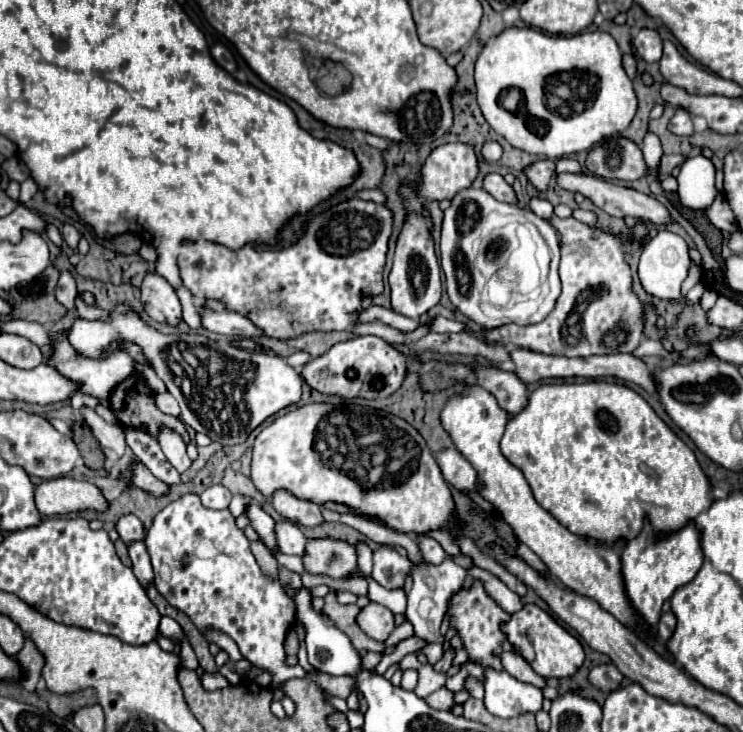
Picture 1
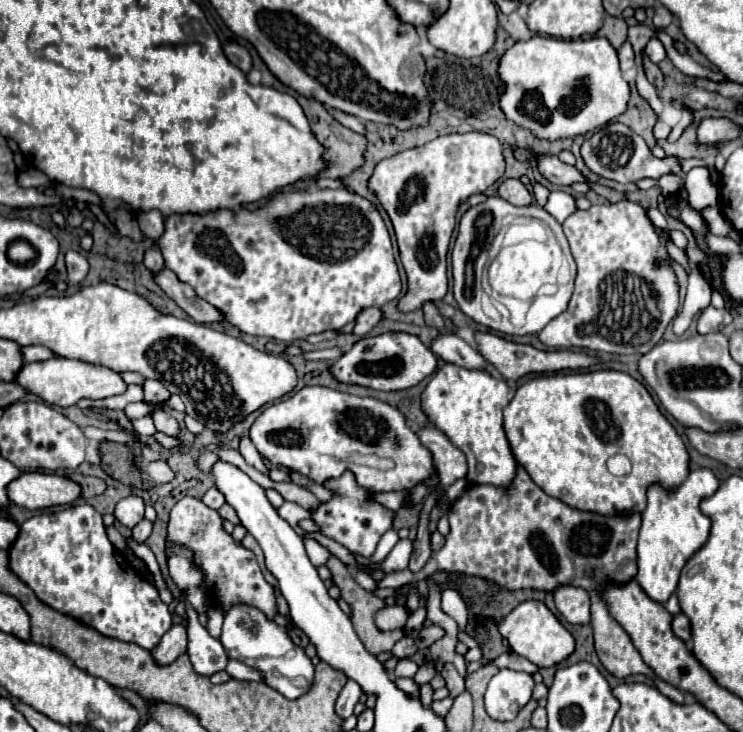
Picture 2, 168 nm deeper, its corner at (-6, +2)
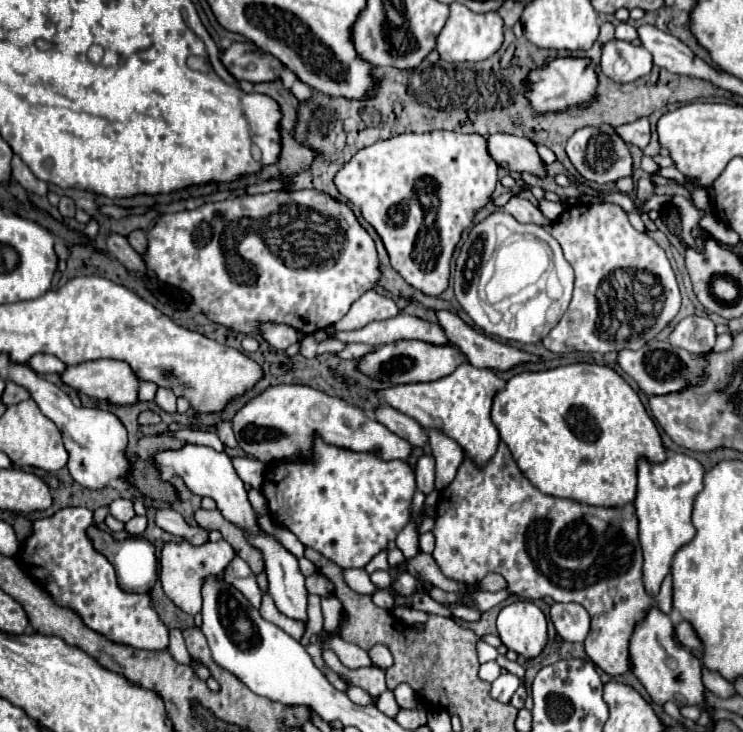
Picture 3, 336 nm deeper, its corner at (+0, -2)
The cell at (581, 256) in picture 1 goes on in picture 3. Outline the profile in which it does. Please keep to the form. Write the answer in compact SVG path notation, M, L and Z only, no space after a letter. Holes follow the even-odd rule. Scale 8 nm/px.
M585 203L567 207L561 217L551 225L551 235L559 241L565 259L575 269L575 289L567 313L543 337L545 349L553 353L619 353L623 349L641 349L651 339L655 339L679 313L681 295L665 251L649 235L633 229L627 213L619 205Z

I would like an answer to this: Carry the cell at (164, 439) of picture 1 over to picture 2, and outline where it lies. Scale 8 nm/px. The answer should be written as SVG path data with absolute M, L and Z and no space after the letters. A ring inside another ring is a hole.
M165 411L153 413L153 421L155 421L155 427L161 433L165 433L165 435L175 435L177 433L177 421L171 415L167 415Z

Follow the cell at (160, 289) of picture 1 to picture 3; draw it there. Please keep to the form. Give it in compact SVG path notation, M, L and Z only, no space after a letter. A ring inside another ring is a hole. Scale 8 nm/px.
M133 231L133 233L129 233L127 239L129 239L131 247L133 247L139 255L145 255L145 251L147 251L147 237L145 237L143 231Z

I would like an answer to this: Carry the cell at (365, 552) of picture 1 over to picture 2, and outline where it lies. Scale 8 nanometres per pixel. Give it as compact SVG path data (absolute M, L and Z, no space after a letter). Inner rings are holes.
M345 471L341 477L327 479L323 487L329 489L333 495L329 501L321 503L315 511L311 511L311 519L317 523L321 535L335 539L343 547L347 547L351 553L357 553L361 557L371 557L375 553L375 547L381 535L391 529L395 513L387 509L385 505L377 503L375 493L359 487L351 471Z

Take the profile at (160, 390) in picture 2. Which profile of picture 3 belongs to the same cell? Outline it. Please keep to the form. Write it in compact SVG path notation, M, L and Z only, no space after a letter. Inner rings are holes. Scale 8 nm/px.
M157 389L155 393L155 399L153 399L155 405L159 405L165 413L175 413L175 397L173 393L169 393L169 389Z

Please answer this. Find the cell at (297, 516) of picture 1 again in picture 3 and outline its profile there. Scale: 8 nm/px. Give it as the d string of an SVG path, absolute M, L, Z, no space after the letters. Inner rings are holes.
M221 423L217 427L217 433L219 433L219 439L225 443L225 447L237 447L237 439L235 439L235 433L233 433L233 427L231 423Z

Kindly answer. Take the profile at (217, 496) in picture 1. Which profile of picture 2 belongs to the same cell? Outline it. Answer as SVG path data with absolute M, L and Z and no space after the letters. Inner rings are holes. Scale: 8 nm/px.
M211 487L211 489L203 495L203 503L205 503L207 507L211 507L211 509L219 509L219 507L225 503L225 497L219 493L219 489Z

